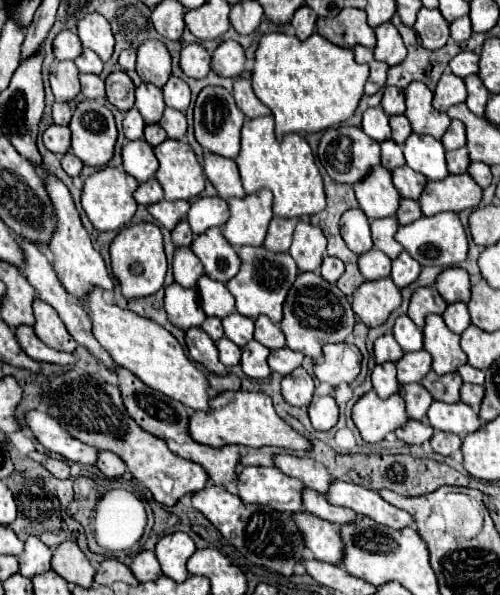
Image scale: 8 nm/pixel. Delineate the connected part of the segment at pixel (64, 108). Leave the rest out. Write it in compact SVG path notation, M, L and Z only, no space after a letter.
M56 102L56 104L52 106L52 118L54 118L56 124L68 126L68 122L70 122L70 118L72 118L72 110L70 110L70 106L68 106L68 104L60 104L60 102Z

